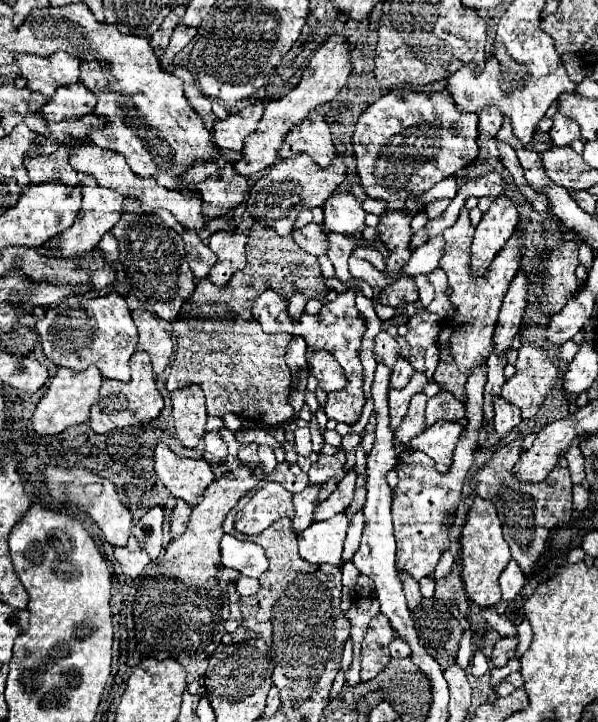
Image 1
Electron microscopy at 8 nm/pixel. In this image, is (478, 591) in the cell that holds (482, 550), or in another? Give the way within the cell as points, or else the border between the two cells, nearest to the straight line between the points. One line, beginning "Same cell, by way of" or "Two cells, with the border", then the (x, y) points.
Same cell, by way of (482, 587)

